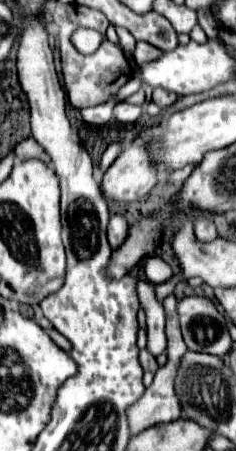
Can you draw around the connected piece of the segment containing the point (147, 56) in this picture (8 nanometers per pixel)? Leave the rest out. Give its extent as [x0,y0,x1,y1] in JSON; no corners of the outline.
[133,43,163,67]

